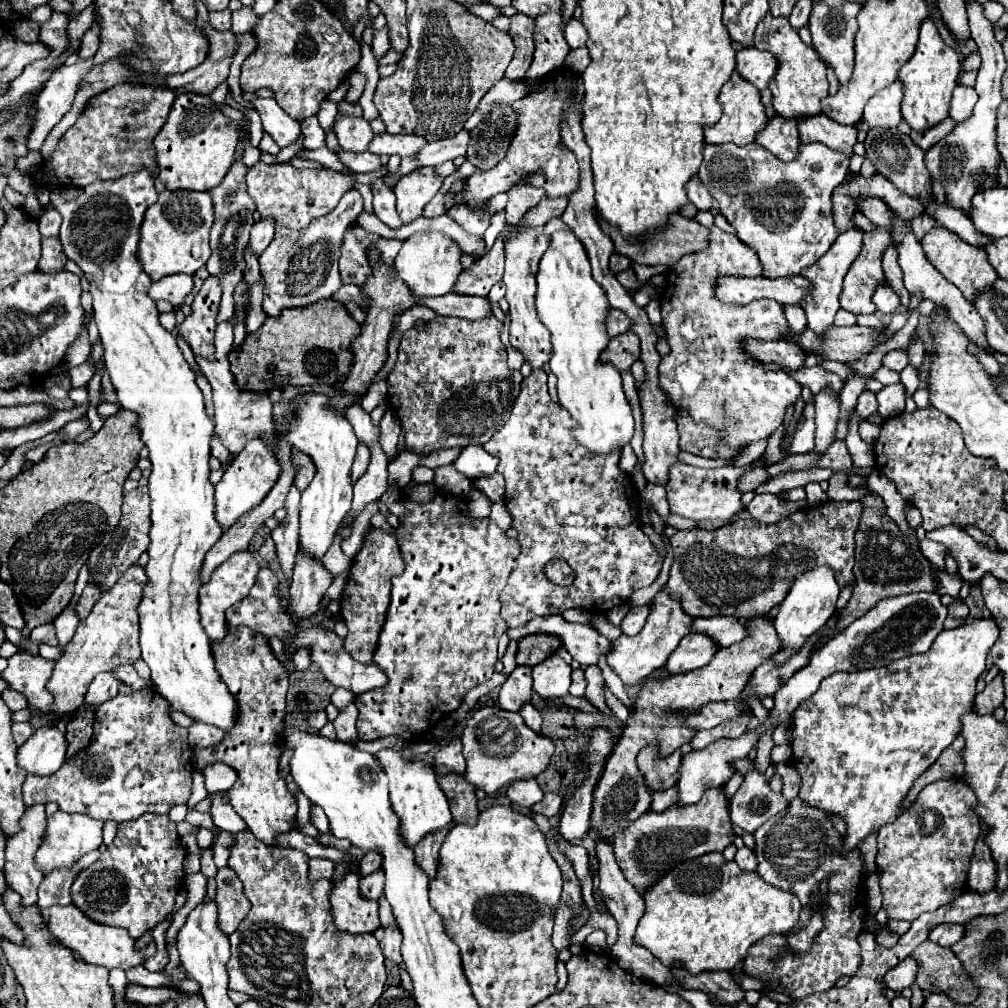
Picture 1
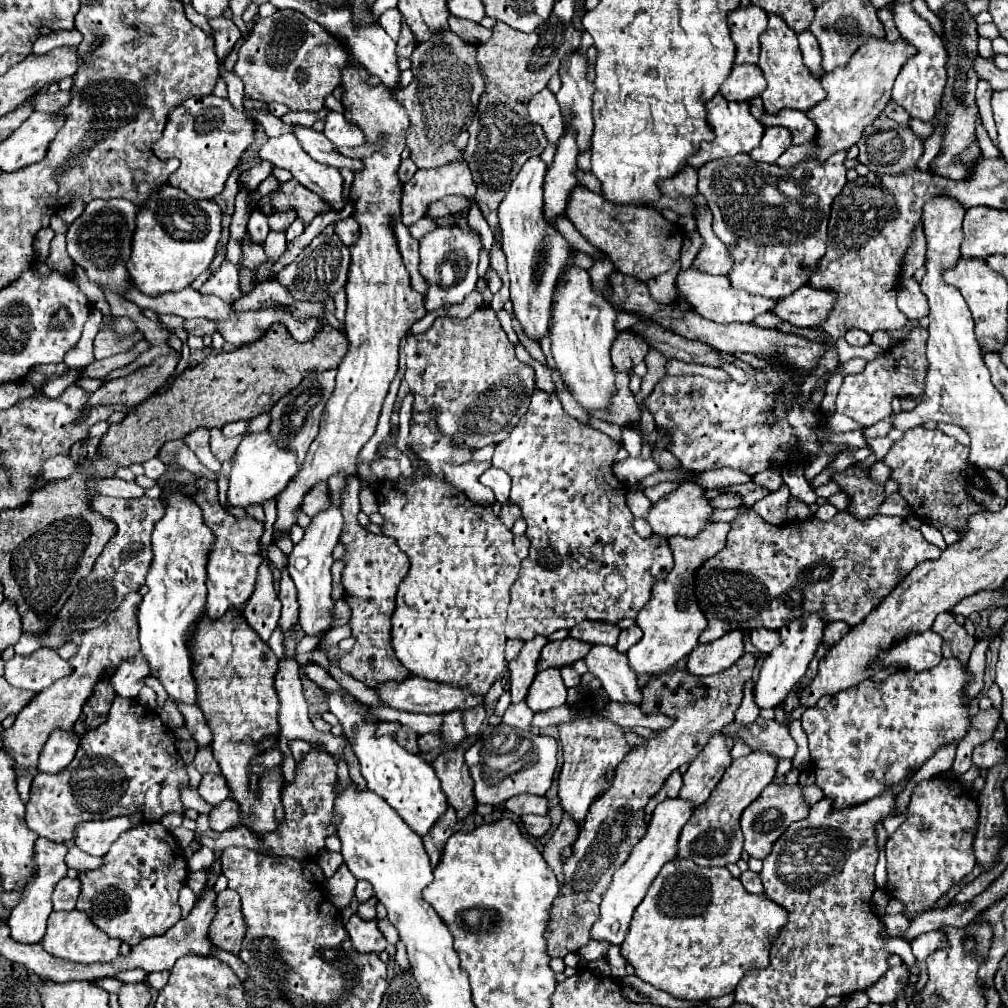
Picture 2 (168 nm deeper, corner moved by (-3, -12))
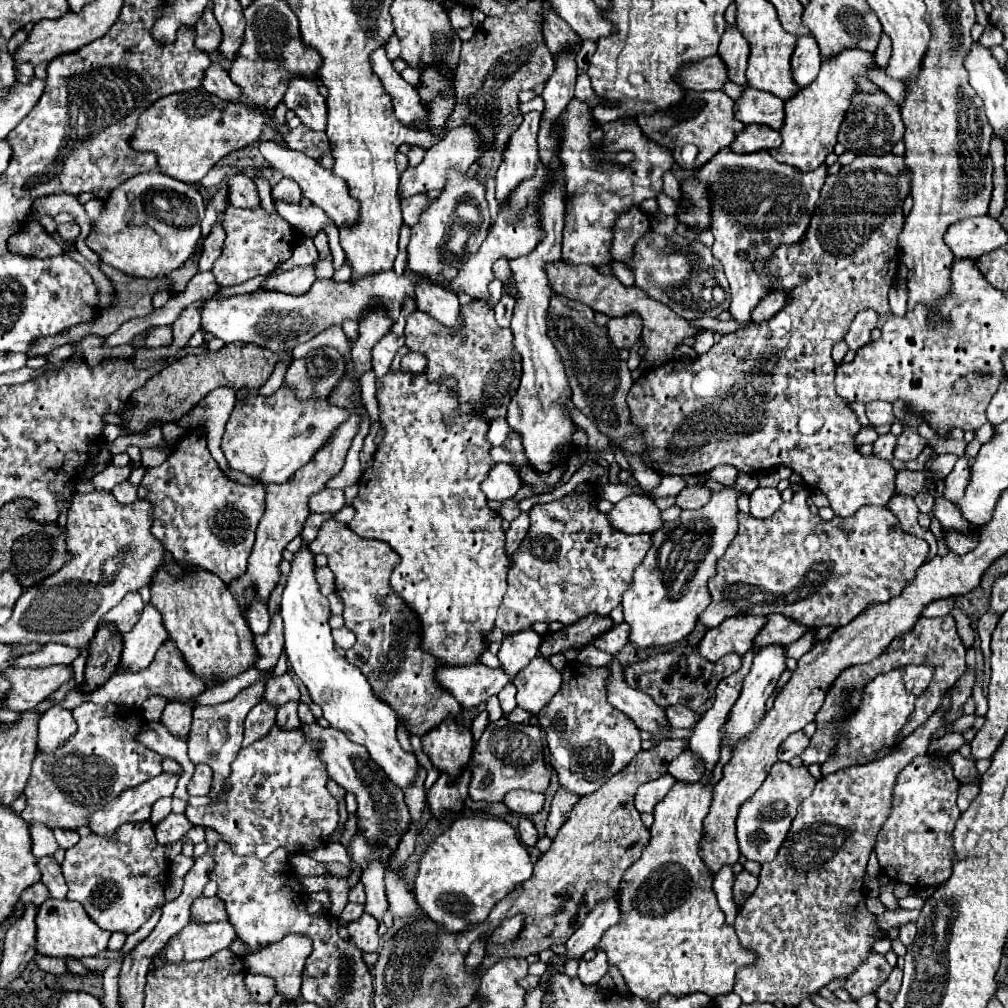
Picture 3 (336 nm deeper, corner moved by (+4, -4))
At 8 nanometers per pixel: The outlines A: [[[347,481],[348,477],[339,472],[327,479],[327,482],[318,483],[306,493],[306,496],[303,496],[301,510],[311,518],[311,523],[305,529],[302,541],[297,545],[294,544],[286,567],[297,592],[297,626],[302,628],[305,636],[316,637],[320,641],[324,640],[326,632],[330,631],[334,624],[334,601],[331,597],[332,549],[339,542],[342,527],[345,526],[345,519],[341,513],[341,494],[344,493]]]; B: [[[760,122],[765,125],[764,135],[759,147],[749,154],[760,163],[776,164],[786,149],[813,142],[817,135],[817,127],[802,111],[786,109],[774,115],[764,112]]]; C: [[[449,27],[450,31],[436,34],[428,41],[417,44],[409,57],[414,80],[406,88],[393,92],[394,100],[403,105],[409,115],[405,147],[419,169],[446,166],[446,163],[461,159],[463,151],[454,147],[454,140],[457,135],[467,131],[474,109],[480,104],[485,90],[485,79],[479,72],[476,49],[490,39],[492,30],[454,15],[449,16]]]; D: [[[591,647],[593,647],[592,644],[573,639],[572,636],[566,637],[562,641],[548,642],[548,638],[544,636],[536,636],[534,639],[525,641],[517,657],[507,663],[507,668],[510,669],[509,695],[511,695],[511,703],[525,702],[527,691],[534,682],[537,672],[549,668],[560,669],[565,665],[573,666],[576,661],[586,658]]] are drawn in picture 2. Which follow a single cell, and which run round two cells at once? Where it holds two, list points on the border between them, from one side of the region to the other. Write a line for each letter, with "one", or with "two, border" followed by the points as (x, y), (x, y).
A: two, border (327, 482), (330, 505), (311, 518)
B: two, border (765, 126), (783, 126), (790, 134), (792, 145)
C: two, border (451, 29), (464, 40), (476, 46)
D: two, border (549, 642), (539, 652), (536, 664), (537, 671)

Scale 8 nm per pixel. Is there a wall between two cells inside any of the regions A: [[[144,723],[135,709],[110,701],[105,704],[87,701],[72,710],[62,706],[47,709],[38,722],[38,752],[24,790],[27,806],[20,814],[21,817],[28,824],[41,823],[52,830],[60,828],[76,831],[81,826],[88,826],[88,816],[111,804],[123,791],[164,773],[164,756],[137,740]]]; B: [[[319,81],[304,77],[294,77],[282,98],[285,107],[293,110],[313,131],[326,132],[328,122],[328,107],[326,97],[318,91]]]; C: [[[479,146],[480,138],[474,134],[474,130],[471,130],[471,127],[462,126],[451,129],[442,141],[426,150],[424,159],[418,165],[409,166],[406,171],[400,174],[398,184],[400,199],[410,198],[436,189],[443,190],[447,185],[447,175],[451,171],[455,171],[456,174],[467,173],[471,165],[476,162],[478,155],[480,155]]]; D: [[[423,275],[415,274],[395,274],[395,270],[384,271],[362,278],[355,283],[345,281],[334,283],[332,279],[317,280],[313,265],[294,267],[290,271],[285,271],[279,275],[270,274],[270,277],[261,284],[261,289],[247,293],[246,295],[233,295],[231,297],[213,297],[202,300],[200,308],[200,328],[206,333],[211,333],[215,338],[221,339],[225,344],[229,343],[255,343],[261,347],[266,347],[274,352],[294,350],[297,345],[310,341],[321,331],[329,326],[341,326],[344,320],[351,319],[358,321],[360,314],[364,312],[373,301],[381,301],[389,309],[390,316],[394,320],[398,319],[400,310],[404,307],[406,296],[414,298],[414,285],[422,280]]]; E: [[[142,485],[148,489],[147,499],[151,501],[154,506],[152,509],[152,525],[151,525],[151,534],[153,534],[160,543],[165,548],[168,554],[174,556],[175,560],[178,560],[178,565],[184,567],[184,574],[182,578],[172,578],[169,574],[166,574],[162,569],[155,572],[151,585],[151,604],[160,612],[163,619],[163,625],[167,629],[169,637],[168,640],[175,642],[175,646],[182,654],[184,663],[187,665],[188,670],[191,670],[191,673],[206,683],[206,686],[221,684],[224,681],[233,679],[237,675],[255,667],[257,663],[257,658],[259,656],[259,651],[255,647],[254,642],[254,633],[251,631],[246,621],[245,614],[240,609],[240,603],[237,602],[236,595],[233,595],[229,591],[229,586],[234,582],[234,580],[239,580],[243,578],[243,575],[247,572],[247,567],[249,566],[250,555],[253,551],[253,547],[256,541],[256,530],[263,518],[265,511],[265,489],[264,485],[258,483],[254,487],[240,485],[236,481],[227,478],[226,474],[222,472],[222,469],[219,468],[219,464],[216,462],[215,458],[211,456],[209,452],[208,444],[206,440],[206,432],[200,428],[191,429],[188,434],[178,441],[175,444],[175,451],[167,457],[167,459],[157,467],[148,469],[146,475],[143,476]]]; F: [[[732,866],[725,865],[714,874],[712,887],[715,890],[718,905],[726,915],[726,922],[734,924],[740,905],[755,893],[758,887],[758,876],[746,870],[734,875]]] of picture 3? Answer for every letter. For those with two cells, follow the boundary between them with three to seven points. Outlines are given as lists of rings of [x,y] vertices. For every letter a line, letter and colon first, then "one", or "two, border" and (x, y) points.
A: two, border (72, 710), (71, 713), (77, 725), (76, 730), (57, 750), (38, 752)
B: one
C: one
D: two, border (316, 279), (300, 294), (261, 288)
E: two, border (184, 572), (196, 572), (199, 569), (209, 570), (228, 586)
F: two, border (734, 876), (732, 897), (737, 906)

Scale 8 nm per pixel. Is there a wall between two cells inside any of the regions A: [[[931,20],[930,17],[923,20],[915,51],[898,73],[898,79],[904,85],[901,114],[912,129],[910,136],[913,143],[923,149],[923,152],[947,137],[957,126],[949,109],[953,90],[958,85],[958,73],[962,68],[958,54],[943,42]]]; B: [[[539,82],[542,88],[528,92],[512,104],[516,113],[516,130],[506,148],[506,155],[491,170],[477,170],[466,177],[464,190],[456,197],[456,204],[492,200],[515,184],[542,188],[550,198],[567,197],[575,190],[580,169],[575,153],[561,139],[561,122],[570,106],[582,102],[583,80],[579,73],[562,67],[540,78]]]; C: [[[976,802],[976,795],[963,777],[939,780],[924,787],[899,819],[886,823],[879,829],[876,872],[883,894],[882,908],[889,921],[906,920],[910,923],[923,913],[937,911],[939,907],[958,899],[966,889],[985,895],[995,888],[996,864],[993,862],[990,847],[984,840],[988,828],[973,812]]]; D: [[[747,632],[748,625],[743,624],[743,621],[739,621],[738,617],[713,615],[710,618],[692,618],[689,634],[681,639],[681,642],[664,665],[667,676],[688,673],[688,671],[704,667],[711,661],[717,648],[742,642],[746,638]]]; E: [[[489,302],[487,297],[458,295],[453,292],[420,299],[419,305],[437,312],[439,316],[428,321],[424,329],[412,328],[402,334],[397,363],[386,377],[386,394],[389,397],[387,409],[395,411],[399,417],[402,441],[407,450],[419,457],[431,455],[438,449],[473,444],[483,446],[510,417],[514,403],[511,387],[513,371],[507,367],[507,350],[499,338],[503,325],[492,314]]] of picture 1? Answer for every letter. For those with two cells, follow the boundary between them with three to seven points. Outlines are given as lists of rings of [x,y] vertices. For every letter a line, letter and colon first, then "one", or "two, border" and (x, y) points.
A: two, border (949, 116), (925, 130), (920, 132), (912, 131)
B: one
C: two, border (982, 824), (980, 826), (980, 835), (973, 847), (967, 867), (967, 888)
D: two, border (690, 632), (704, 634), (718, 647)
E: two, border (491, 314), (477, 319), (448, 315), (439, 316)

